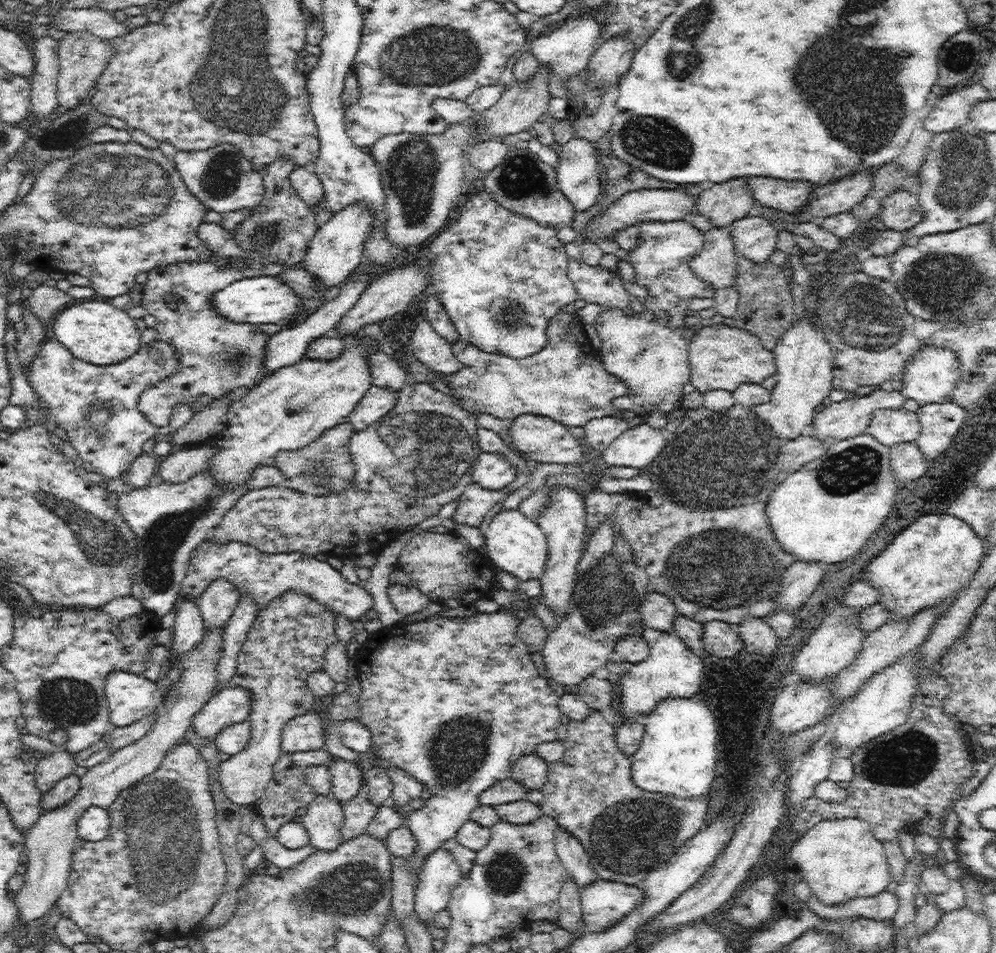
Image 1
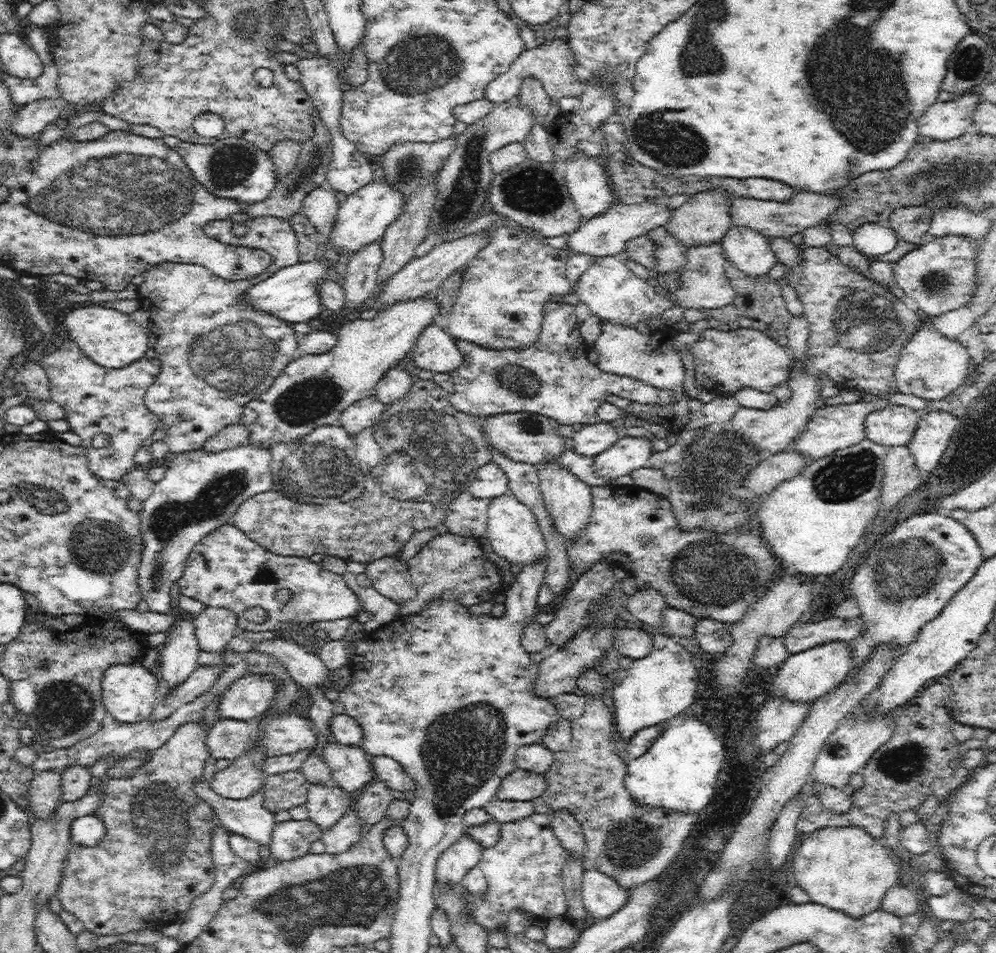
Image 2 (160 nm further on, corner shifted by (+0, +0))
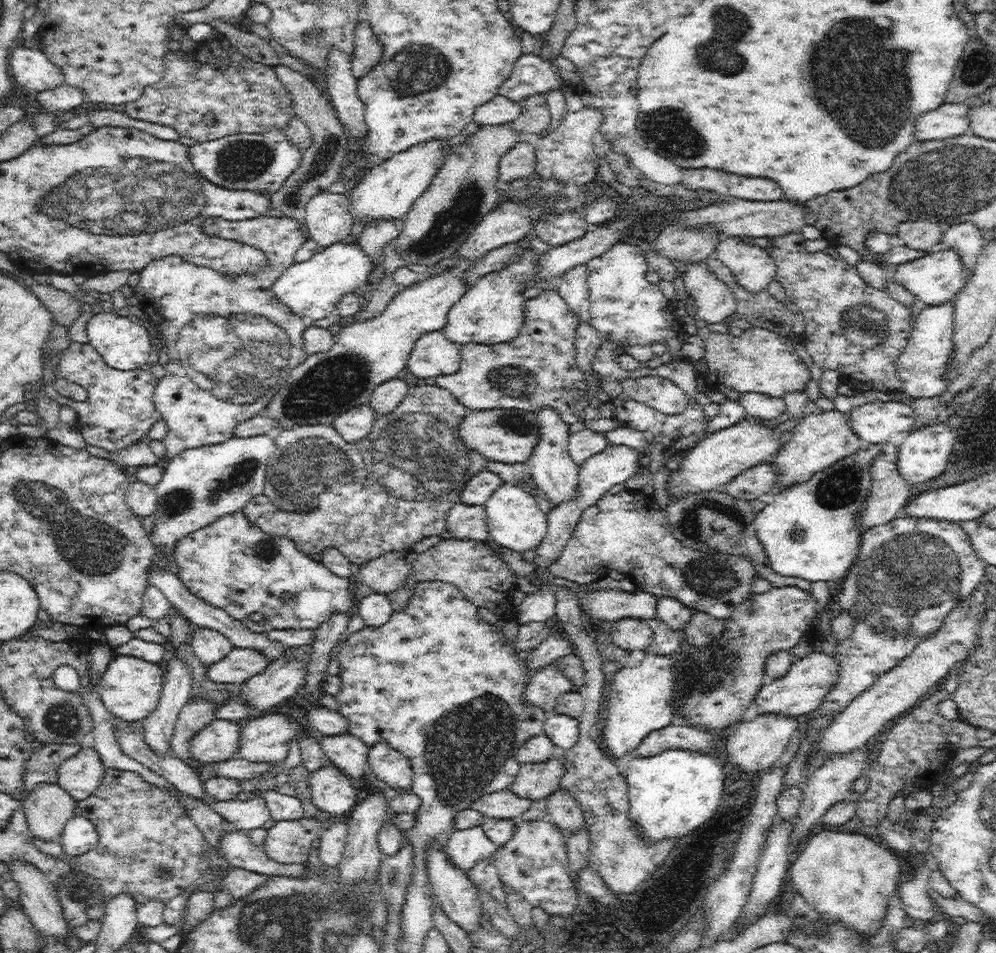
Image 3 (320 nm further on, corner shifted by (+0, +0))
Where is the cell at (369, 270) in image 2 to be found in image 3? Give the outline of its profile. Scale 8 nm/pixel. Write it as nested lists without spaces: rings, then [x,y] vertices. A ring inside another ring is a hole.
[[[384,218],[370,221],[357,238],[357,244],[366,252],[373,263],[373,270],[376,264],[383,258],[384,248],[391,242],[395,242],[400,234],[396,228],[394,219]]]

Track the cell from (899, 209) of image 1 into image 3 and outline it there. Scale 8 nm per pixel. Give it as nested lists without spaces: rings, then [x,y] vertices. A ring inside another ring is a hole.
[[[918,218],[910,222],[900,222],[896,242],[915,250],[930,252],[931,248],[941,242],[944,226],[928,218]]]

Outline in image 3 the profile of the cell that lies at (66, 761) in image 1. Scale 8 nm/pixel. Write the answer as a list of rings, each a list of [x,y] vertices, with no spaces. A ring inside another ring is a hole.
[[[40,783],[22,802],[34,838],[60,843],[66,822],[76,812],[75,799],[57,783]]]

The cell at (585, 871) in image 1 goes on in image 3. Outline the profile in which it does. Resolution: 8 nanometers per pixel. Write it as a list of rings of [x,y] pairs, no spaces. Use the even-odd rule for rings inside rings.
[[[558,789],[546,799],[547,818],[565,835],[578,832],[585,826],[585,818],[580,804],[570,792]]]

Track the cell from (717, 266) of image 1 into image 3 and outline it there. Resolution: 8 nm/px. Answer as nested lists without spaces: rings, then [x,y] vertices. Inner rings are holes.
[[[686,263],[686,272],[682,275],[684,285],[702,321],[709,325],[724,323],[737,312],[737,301],[730,288],[710,273],[706,263]]]

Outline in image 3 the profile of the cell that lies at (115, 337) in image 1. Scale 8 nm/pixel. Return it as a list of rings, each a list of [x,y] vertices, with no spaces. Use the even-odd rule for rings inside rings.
[[[107,307],[102,313],[96,314],[86,326],[90,345],[100,353],[107,366],[116,370],[135,370],[148,362],[150,354],[150,335],[140,320],[131,316],[118,316],[113,309]]]

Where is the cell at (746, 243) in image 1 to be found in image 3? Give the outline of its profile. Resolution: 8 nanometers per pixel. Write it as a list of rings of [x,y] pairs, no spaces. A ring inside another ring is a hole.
[[[723,236],[715,257],[732,271],[738,285],[750,292],[767,290],[777,277],[776,262],[767,250],[746,243],[746,238]]]

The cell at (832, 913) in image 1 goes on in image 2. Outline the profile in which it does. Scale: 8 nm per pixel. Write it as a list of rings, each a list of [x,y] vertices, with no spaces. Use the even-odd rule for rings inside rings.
[[[896,884],[886,890],[880,909],[894,913],[899,917],[912,914],[920,909],[925,908],[925,900],[921,896],[921,888],[900,886]]]

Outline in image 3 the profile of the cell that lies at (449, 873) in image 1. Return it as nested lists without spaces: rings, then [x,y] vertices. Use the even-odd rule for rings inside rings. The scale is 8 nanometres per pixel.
[[[471,826],[464,830],[454,828],[443,849],[455,866],[468,872],[478,862],[494,856],[498,848],[481,826]]]

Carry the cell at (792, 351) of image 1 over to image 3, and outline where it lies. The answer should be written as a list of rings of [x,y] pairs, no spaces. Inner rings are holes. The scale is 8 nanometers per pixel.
[[[753,417],[751,421],[744,419],[735,425],[723,428],[704,436],[700,442],[686,452],[686,456],[679,464],[677,470],[670,471],[667,492],[673,494],[675,498],[682,498],[688,494],[700,494],[700,492],[712,492],[721,490],[735,476],[742,474],[745,470],[752,468],[762,462],[773,462],[782,446],[779,434],[775,432],[775,427],[770,428],[760,425],[758,420],[762,418]]]

